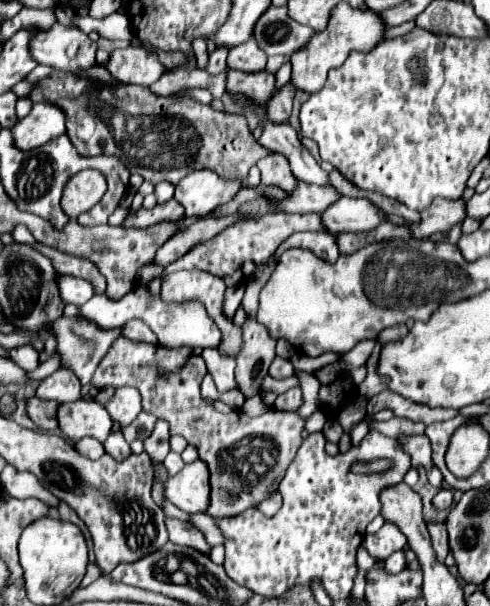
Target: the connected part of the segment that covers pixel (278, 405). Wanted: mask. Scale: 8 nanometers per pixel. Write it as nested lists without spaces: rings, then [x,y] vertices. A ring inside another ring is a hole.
[[[295,387],[295,389],[289,389],[287,393],[279,395],[273,407],[275,407],[277,411],[297,411],[301,405],[303,405],[301,389],[299,389],[299,387]]]

